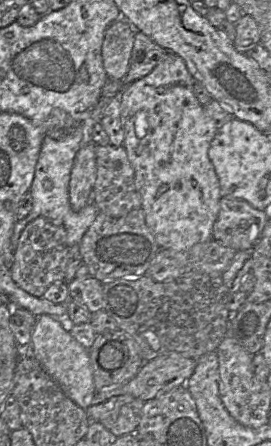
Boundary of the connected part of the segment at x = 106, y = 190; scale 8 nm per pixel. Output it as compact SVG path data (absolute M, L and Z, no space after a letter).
M96 145L97 175L93 187L93 198L99 213L120 218L130 211L141 208L141 197L135 185L135 172L123 146Z

